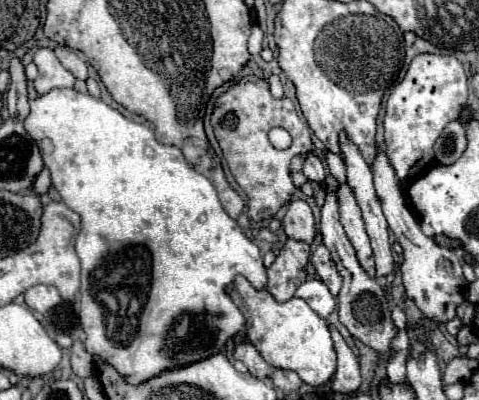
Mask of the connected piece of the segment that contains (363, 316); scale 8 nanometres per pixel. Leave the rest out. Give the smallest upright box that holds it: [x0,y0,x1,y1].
[320,192,398,360]

